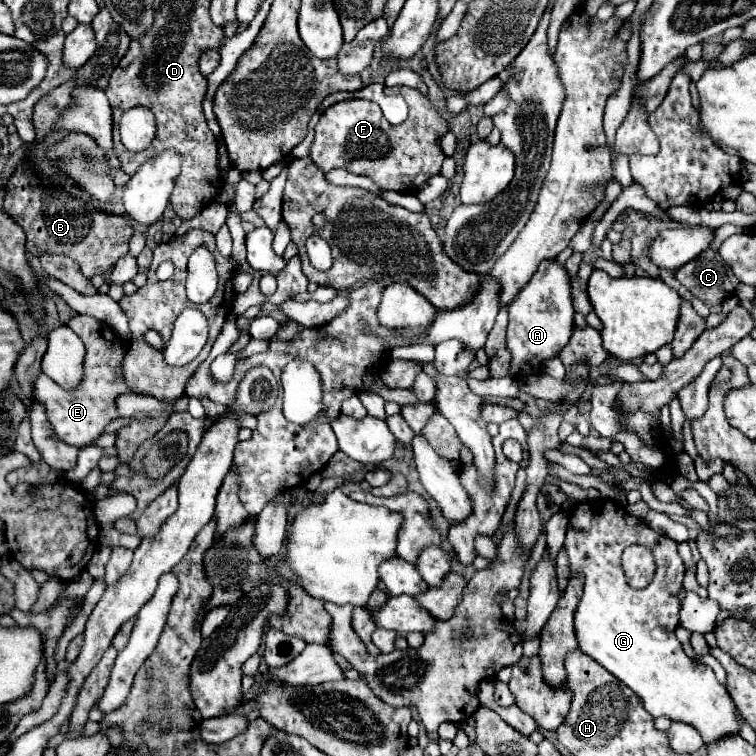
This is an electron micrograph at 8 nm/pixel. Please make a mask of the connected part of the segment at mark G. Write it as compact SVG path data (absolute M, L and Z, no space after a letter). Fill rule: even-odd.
M597 499L597 501L583 501L575 507L575 511L569 515L567 535L563 549L569 557L569 567L573 573L583 573L585 587L583 597L579 601L579 607L575 611L575 635L579 649L595 659L599 665L603 665L611 675L615 675L619 681L623 681L627 687L631 687L641 699L645 709L653 715L667 715L673 721L685 721L693 725L705 743L711 743L723 735L739 733L737 721L735 721L735 705L731 697L727 695L727 689L715 679L715 673L703 665L693 661L685 655L683 645L679 645L675 637L675 627L679 625L679 601L677 593L683 587L683 559L677 553L677 545L667 535L655 533L645 521L625 515L621 507L617 507L611 499ZM629 545L643 545L647 547L657 563L657 571L651 579L651 583L643 589L633 589L627 583L627 577L623 575L621 555Z

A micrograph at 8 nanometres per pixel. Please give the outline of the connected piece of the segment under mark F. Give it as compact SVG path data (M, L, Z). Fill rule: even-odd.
M399 87L399 89L393 89L393 93L401 95L405 99L405 103L409 105L409 117L399 125L391 125L385 119L381 107L373 101L349 99L349 101L331 105L321 115L319 123L315 125L315 141L311 145L311 159L315 161L315 165L319 169L323 169L325 173L331 171L333 167L341 167L355 175L369 177L381 189L391 189L391 191L399 191L399 193L417 193L417 189L423 187L423 183L427 183L429 177L437 175L441 171L441 163L445 159L445 153L437 145L437 141L449 131L449 123L439 115L435 105L421 91L417 91L413 87Z

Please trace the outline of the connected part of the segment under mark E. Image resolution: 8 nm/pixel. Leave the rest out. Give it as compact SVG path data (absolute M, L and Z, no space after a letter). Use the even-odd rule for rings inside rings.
M75 315L69 321L69 327L83 339L87 355L83 363L83 383L75 387L75 391L67 391L59 387L55 381L51 381L47 375L39 373L33 379L33 401L41 403L45 407L45 415L55 431L55 435L69 445L83 447L97 439L105 425L117 417L115 411L115 397L119 393L129 393L129 387L125 381L121 381L115 375L115 365L123 361L125 345L121 339L115 339L115 333L109 329L99 329L99 321L89 315Z

